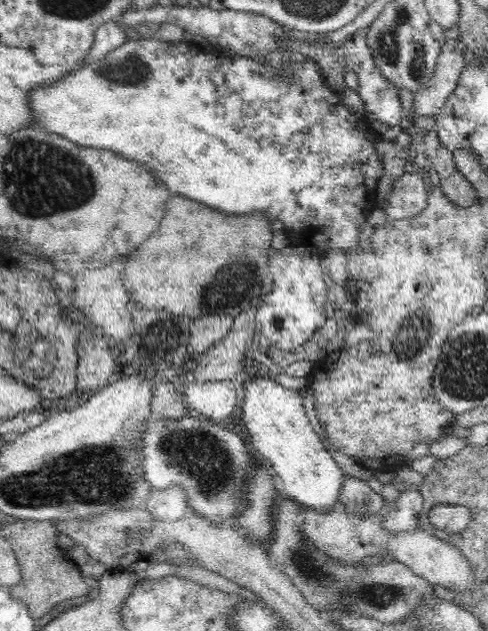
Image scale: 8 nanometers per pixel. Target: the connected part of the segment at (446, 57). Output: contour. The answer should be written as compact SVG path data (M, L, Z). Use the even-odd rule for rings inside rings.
M449 38L443 44L429 85L414 94L414 113L417 118L436 115L447 103L463 69L468 65L465 52L466 45L461 39Z

